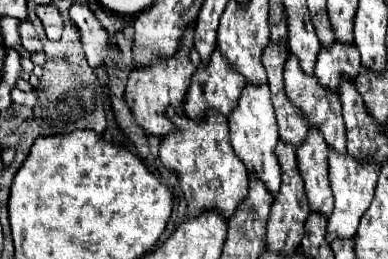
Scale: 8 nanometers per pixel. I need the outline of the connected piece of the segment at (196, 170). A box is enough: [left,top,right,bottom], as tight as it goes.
[159,106,249,218]

